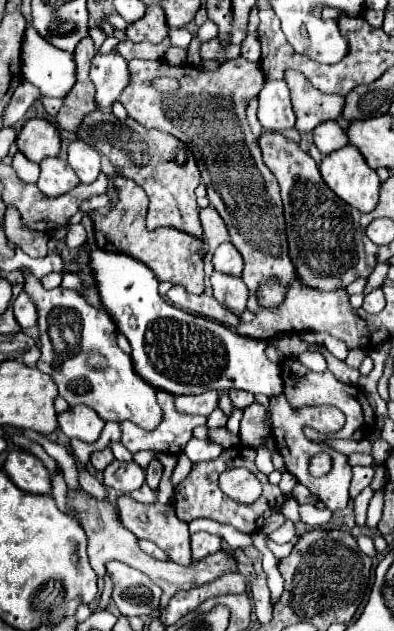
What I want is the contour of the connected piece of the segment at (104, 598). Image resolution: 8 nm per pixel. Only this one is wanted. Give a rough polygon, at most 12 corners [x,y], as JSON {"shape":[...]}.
{"shape":[[105,574],[105,588],[101,592],[97,612],[107,610],[111,600],[111,578]]}

